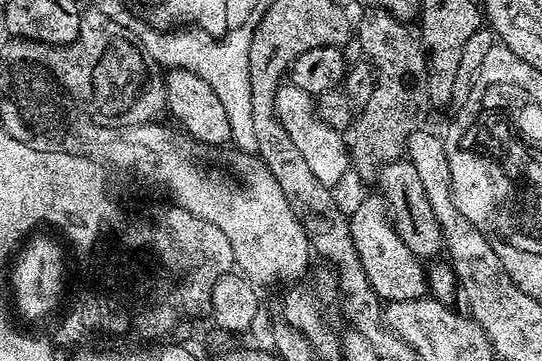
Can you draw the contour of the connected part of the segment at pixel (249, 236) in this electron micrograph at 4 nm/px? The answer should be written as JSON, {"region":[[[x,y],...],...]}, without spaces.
{"region":[[[69,120],[69,124],[65,124],[65,136],[61,136],[61,124],[53,128],[53,144],[65,144],[65,148],[69,148],[69,154],[91,158],[114,169],[132,173],[146,185],[158,184],[159,187],[166,188],[169,191],[168,199],[172,203],[211,222],[211,226],[219,226],[219,230],[223,230],[224,236],[231,242],[234,265],[240,269],[245,279],[252,280],[254,285],[289,284],[292,280],[303,279],[309,268],[309,256],[311,257],[309,235],[303,230],[299,218],[295,218],[295,210],[291,210],[291,202],[287,202],[287,194],[279,190],[279,182],[275,182],[271,170],[264,168],[252,155],[245,154],[240,157],[242,160],[233,164],[238,181],[208,172],[203,165],[197,164],[196,158],[193,157],[194,145],[184,135],[176,136],[171,129],[164,128],[163,125],[164,123],[154,122],[108,128],[99,126],[96,122],[81,124],[81,120],[77,120],[77,124],[73,124],[73,120]]]}

